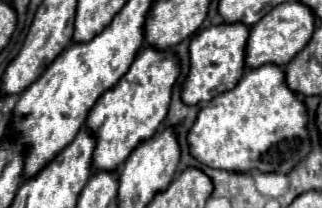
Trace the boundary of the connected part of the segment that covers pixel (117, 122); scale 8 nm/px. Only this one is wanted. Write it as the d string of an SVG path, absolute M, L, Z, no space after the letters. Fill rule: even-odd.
M144 47L130 65L128 73L118 81L118 85L112 91L106 91L94 103L84 125L96 141L92 153L94 171L116 171L140 143L156 135L166 119L172 87L178 79L178 73L180 67L174 53Z

